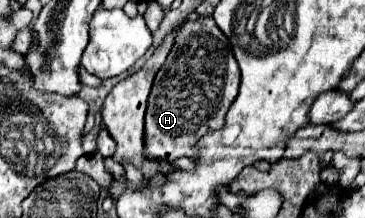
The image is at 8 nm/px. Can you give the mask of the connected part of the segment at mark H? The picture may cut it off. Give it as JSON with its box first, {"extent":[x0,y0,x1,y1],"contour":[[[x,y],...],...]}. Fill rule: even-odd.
{"extent":[145,18,239,162],"contour":[[[213,18],[187,20],[177,32],[177,42],[169,52],[165,64],[159,68],[149,94],[145,112],[145,158],[167,160],[167,162],[173,162],[181,156],[193,158],[197,142],[207,132],[223,128],[225,114],[231,102],[237,98],[237,92],[239,92],[239,66],[235,62],[227,38],[221,34],[221,30],[217,30]]]}

